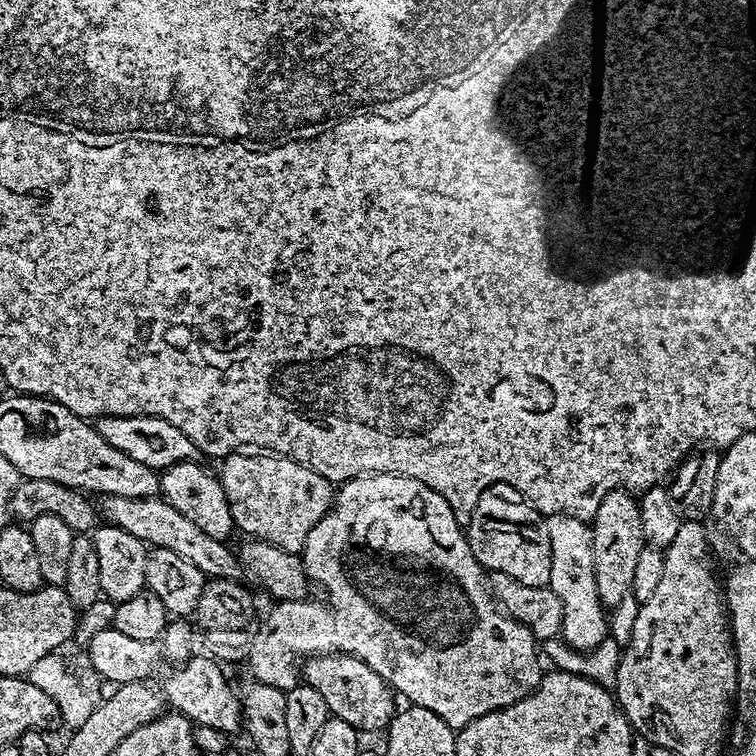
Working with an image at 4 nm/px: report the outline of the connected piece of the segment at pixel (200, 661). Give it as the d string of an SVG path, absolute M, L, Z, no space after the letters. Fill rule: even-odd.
M207 654L193 660L185 659L180 669L165 682L162 695L180 715L188 717L193 725L213 728L216 732L240 732L242 728L242 700L224 677L225 670Z

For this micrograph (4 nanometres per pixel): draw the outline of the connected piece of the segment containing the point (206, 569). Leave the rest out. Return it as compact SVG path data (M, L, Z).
M105 496L99 503L99 511L104 514L104 520L116 528L126 530L145 545L155 548L173 550L180 557L193 562L207 579L228 579L239 581L242 575L242 565L239 555L227 547L225 541L211 538L170 503L161 497L122 498L121 496Z

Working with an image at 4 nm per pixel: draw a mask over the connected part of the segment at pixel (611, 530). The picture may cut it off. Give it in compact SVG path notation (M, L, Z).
M615 488L602 498L602 506L598 506L598 514L590 527L594 552L592 577L598 582L598 598L605 609L613 610L631 593L638 556L646 545L639 499L631 491Z

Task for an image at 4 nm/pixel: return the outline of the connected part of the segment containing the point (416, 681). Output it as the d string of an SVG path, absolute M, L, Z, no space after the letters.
M374 472L371 474L358 474L353 480L343 481L339 485L338 491L334 496L334 503L329 508L327 514L318 522L318 526L314 526L314 530L310 530L310 534L306 538L304 543L304 551L302 553L302 559L304 568L308 574L308 579L313 585L321 584L324 587L327 603L331 605L333 610L340 608L340 616L348 616L348 628L336 628L336 632L340 632L340 652L348 653L361 659L362 662L366 663L367 666L373 668L384 680L387 680L393 689L399 695L404 695L409 705L417 708L425 708L426 710L434 710L434 714L438 714L438 718L442 718L449 726L454 730L465 728L470 722L474 722L478 718L482 718L486 714L491 712L497 712L502 710L506 706L514 706L514 702L518 702L522 698L526 698L531 692L535 692L540 687L542 679L542 671L540 672L540 660L542 664L542 656L538 651L538 641L533 634L532 629L527 628L525 624L520 624L519 621L515 620L513 616L508 615L507 612L503 611L499 604L492 599L492 593L486 583L486 572L485 569L480 567L480 563L474 558L474 554L470 550L468 545L468 537L465 529L460 523L454 518L454 510L450 506L450 502L446 502L446 498L442 498L442 494L438 494L434 490L430 490L430 486L426 486L422 482L418 482L414 478L406 478L405 476L395 476L392 472Z

